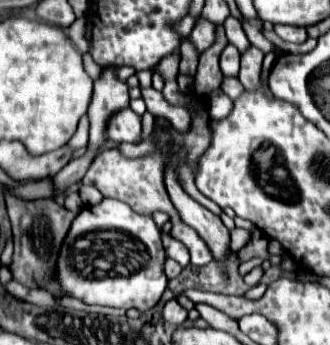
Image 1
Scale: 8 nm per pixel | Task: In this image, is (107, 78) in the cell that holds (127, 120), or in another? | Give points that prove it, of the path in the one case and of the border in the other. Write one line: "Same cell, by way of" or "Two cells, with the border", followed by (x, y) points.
Two cells, with the border (108, 138), (107, 134), (105, 133), (105, 129), (109, 117), (113, 115), (114, 112), (123, 110), (125, 109), (125, 107), (129, 107)

